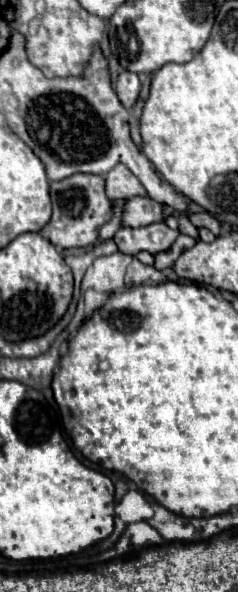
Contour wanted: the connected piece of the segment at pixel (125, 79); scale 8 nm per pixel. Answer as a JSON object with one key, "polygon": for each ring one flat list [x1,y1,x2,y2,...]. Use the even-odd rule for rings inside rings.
{"polygon":[[122,72,118,76,118,82,116,82,116,94,120,98,120,102,124,104,124,108,132,108,134,102,138,100,138,94,140,94,140,80,138,80,138,74,134,72]]}

